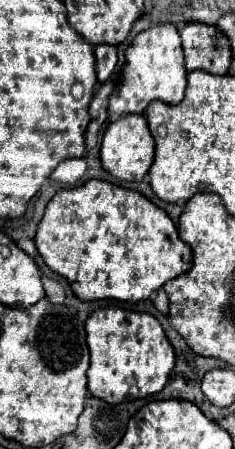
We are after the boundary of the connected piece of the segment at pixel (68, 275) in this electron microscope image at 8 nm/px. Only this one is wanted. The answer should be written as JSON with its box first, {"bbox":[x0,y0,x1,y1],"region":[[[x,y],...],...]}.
{"bbox":[35,179,193,303],"region":[[[91,179],[71,189],[59,189],[45,207],[45,215],[35,233],[35,245],[45,265],[65,277],[73,293],[83,301],[109,297],[127,303],[145,301],[153,291],[161,289],[165,281],[175,279],[193,265],[191,247],[181,241],[175,223],[163,209],[153,205],[141,193],[103,179]]]}

